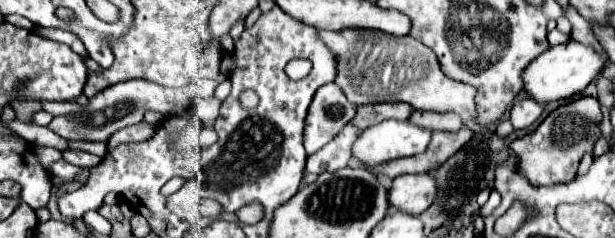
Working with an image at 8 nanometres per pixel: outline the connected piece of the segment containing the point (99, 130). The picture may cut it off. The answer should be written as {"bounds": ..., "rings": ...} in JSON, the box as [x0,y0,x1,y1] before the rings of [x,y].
{"bounds":[49,80,177,142],"rings":[[[129,80],[129,82],[119,82],[117,86],[109,86],[109,90],[99,92],[95,98],[89,98],[89,106],[73,116],[59,116],[53,118],[49,128],[63,136],[65,140],[85,140],[85,142],[107,142],[111,134],[117,130],[139,124],[143,120],[143,114],[147,110],[169,114],[175,108],[175,98],[177,90],[167,88],[155,82],[145,82],[145,80]]]}

